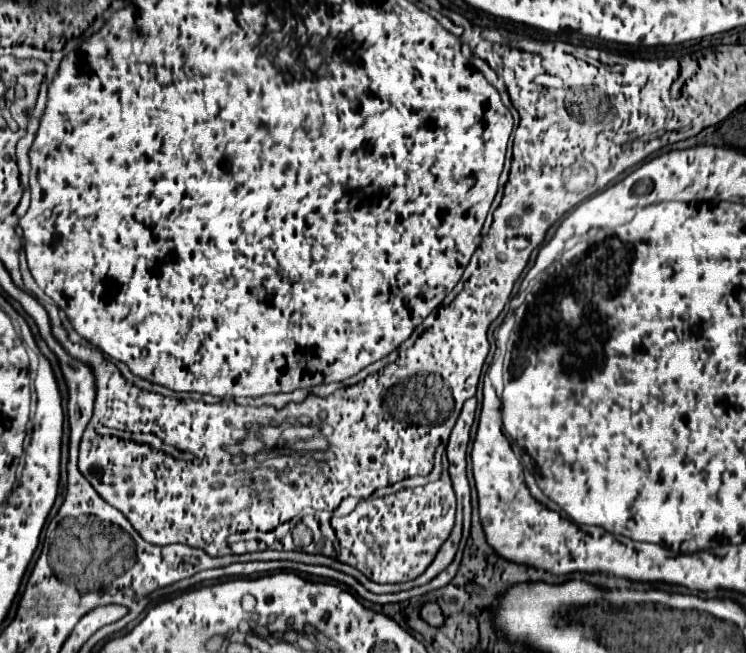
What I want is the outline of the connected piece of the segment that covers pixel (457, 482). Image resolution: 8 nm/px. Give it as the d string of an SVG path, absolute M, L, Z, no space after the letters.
M475 397L468 399L464 403L464 409L456 421L446 447L448 453L448 461L450 461L450 477L454 483L456 493L466 495L466 491L470 491L468 487L468 477L466 477L466 449L468 449L468 441L470 441L470 429L476 415L477 399Z

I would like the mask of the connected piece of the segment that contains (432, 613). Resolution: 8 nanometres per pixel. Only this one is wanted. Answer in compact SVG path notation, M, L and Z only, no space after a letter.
M428 603L428 605L424 605L422 611L420 611L420 615L422 615L422 619L424 619L428 625L436 625L436 627L440 627L440 625L444 623L442 609L440 609L436 603Z

